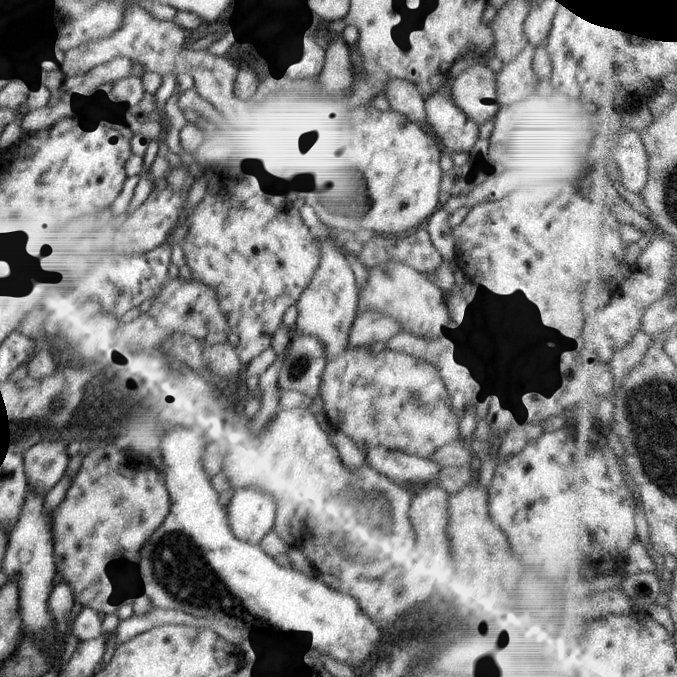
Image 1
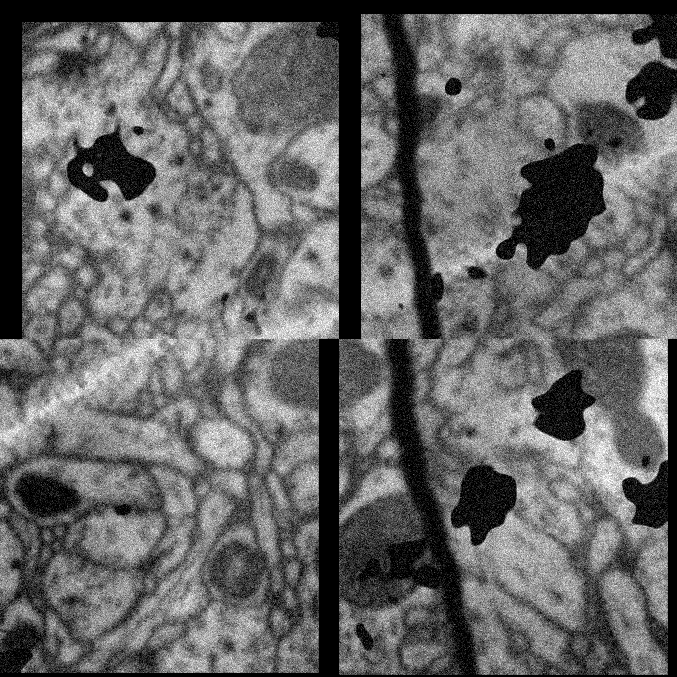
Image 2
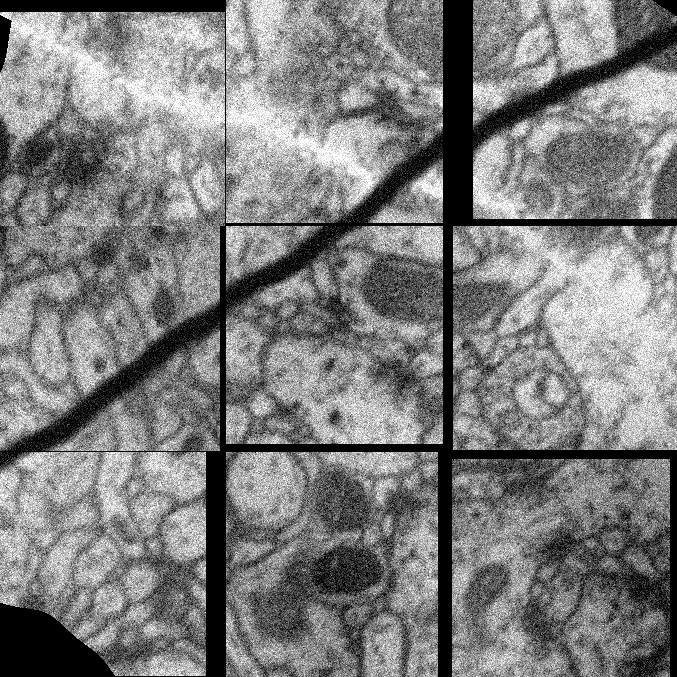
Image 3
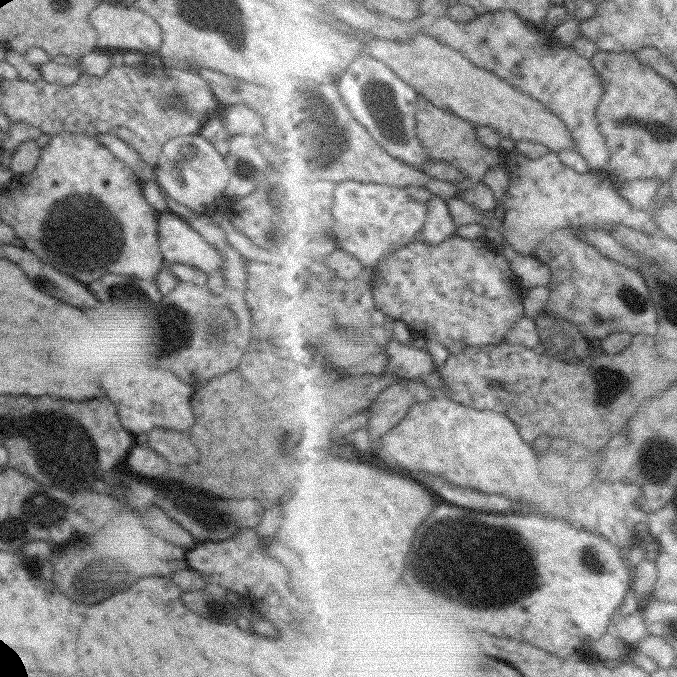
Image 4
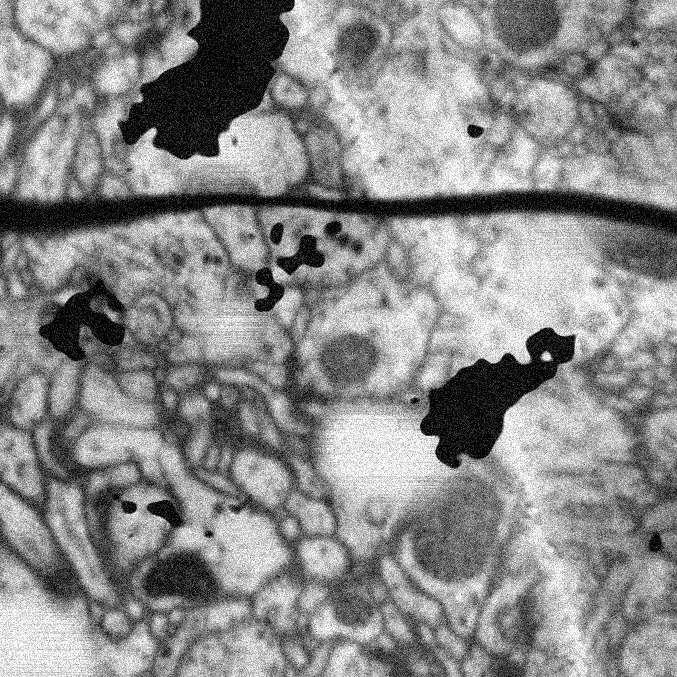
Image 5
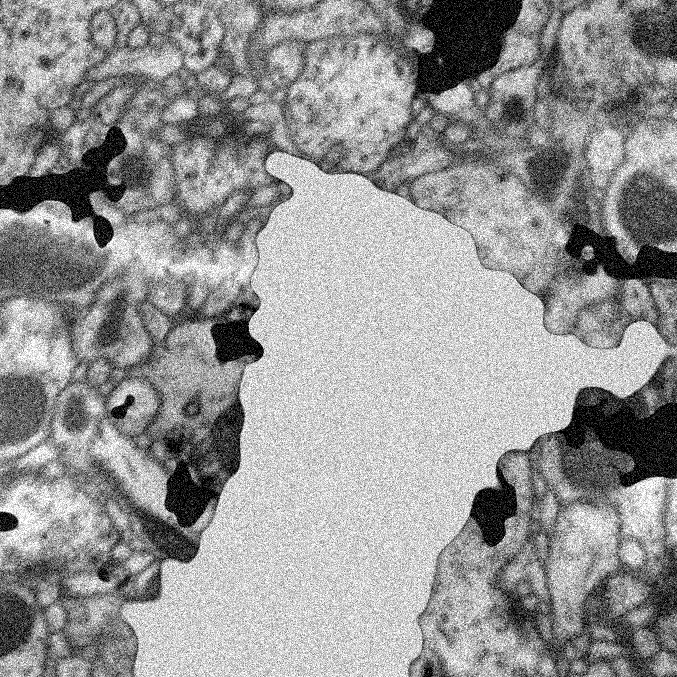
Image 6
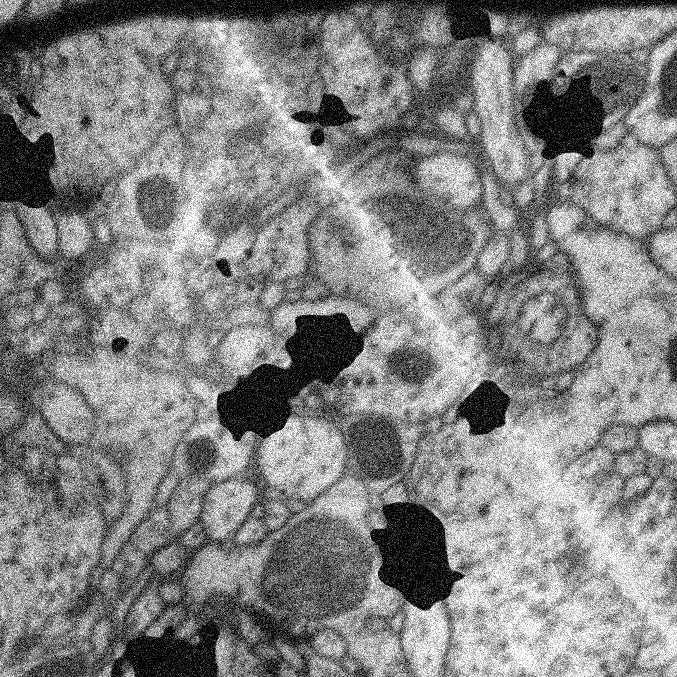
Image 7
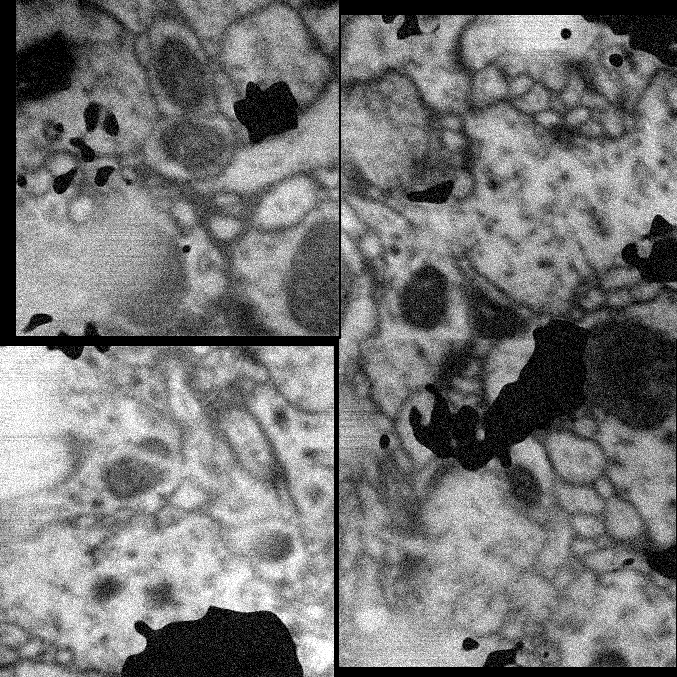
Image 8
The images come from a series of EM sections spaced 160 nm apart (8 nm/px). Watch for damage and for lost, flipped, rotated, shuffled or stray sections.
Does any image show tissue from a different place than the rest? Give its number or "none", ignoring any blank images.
4

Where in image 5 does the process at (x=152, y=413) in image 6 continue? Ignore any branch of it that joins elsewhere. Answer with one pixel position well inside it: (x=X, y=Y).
(x=267, y=480)

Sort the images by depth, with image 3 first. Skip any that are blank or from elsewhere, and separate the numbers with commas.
3, 7, 8, 2, 5, 1, 6

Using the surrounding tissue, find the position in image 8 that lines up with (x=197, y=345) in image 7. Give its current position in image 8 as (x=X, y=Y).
(x=413, y=483)

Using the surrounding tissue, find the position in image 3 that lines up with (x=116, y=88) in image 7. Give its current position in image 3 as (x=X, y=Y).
(x=131, y=187)

